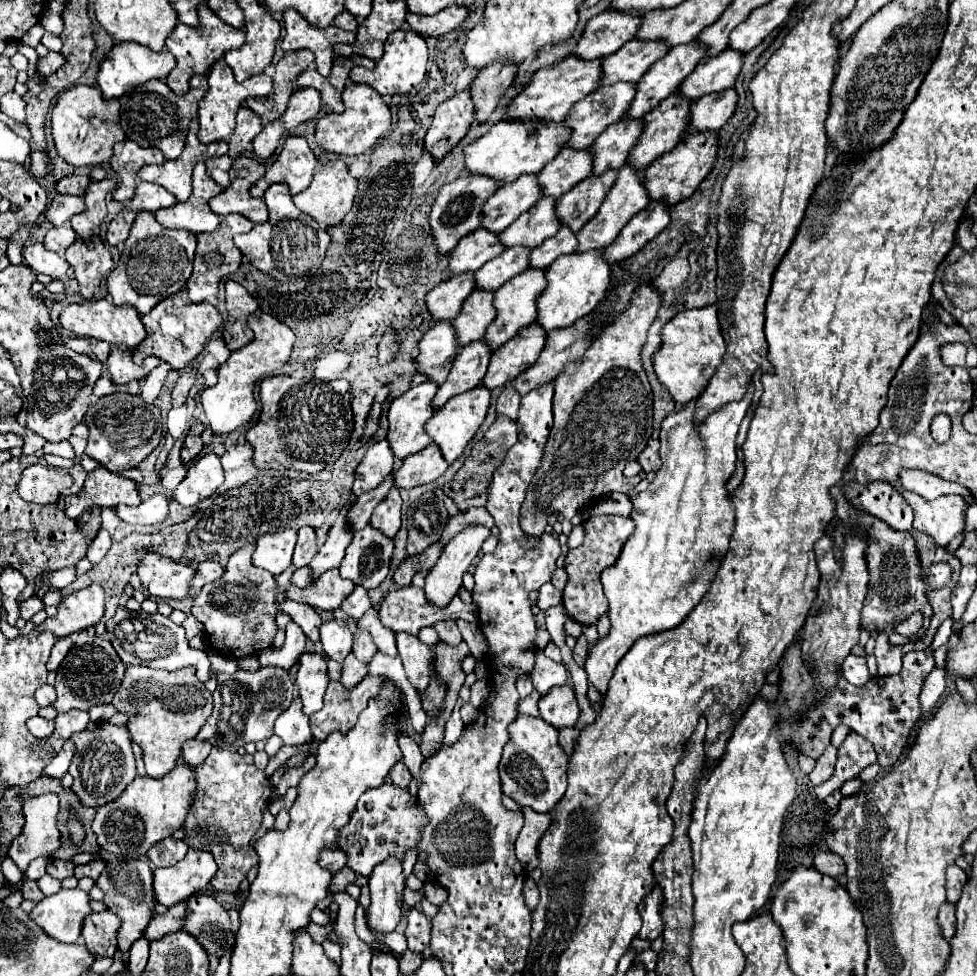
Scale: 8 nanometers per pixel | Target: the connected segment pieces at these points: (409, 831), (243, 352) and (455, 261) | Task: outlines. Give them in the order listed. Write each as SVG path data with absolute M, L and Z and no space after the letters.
M383 783L379 787L367 789L351 815L351 821L339 829L335 845L347 855L347 867L363 877L371 877L373 869L387 857L405 859L407 849L417 851L421 839L421 827L427 823L425 811L421 811L419 801L413 799L409 789Z
M257 311L257 313L249 315L247 325L253 329L255 339L249 345L233 351L231 357L219 367L217 385L205 387L201 393L201 403L203 403L203 409L209 419L209 427L211 427L213 435L231 433L251 419L251 415L257 409L257 403L253 397L253 389L255 389L257 381L261 377L273 375L273 371L279 371L289 361L289 353L295 343L295 333L285 323L281 323L277 317L273 317L269 313Z
M477 229L463 237L453 249L449 257L449 271L451 275L461 275L467 271L477 271L487 261L495 259L505 247L497 241L497 233L485 233L485 229Z

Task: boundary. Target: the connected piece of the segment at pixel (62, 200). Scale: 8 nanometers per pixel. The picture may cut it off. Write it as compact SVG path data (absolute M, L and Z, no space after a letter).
M55 195L55 199L51 201L49 209L45 211L45 219L53 227L61 227L63 223L67 223L73 215L81 213L83 209L85 209L83 197L75 197L75 195Z

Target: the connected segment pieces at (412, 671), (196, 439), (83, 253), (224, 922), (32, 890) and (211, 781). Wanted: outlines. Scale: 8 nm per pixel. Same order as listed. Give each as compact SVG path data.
M397 633L395 639L407 679L421 693L421 689L429 685L429 645L423 645L415 635L409 633Z
M195 421L195 423L191 425L189 435L187 435L187 439L185 439L185 449L181 451L183 463L193 461L193 459L201 453L201 449L203 449L203 443L201 443L201 433L203 433L203 429L205 429L205 427L203 427L201 421Z
M77 239L65 251L65 257L67 257L67 263L75 269L75 279L79 281L79 291L85 299L93 297L101 279L109 275L109 271L113 269L111 253L103 245L95 249L81 239Z
M197 893L187 901L187 919L183 931L193 935L197 943L221 959L227 951L233 951L233 929L229 923L229 913L211 895Z
M27 879L27 881L23 883L21 893L23 893L23 899L31 899L31 901L35 901L35 903L39 903L39 901L45 897L45 895L41 893L41 889L37 887L37 883L31 881L31 879Z
M217 747L211 749L207 761L195 773L197 793L183 823L185 843L193 849L209 851L215 857L219 869L209 883L213 889L239 891L239 883L259 861L249 841L261 827L263 809L271 803L273 785L269 775L255 767L253 755L239 755Z

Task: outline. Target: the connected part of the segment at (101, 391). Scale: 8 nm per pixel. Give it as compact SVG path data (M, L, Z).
M101 377L101 379L97 381L97 385L94 385L93 388L95 397L103 397L103 395L109 395L109 393L113 393L113 391L117 391L117 387L115 387L115 383L113 383L109 377Z

